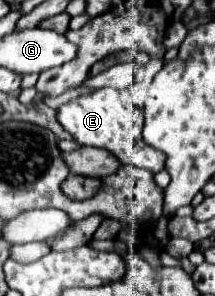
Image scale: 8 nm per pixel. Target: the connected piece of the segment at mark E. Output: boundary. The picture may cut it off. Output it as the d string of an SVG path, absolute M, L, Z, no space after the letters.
M100 88L88 96L70 100L68 104L58 108L58 122L82 146L104 148L110 154L114 154L122 164L132 164L136 168L144 168L150 172L164 170L166 154L150 148L142 140L144 112L136 106L124 104L124 100L116 88Z

